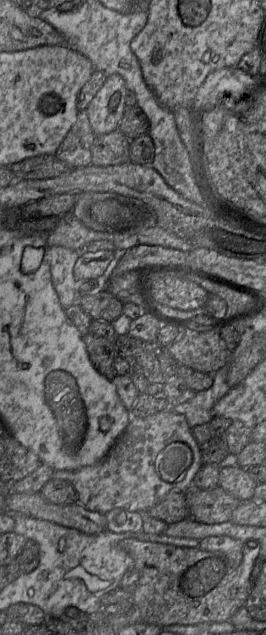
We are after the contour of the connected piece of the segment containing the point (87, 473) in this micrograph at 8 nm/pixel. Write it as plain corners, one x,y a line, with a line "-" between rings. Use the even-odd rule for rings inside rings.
162,410
146,417
132,417
125,431
117,439
105,458
98,463
82,467
78,470
57,470
54,472
53,478
70,482
77,492
79,504
83,505
90,511
95,511
103,515
113,509
126,509
131,512
147,513
152,507
162,501
170,492
189,491
193,486
194,477
201,469
202,465
201,445
195,439
192,428
186,417
174,410

